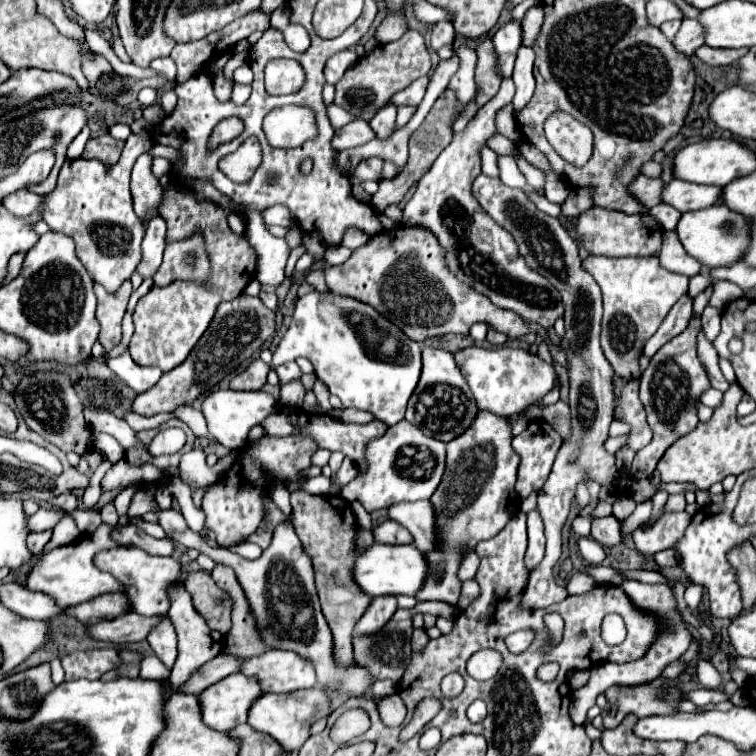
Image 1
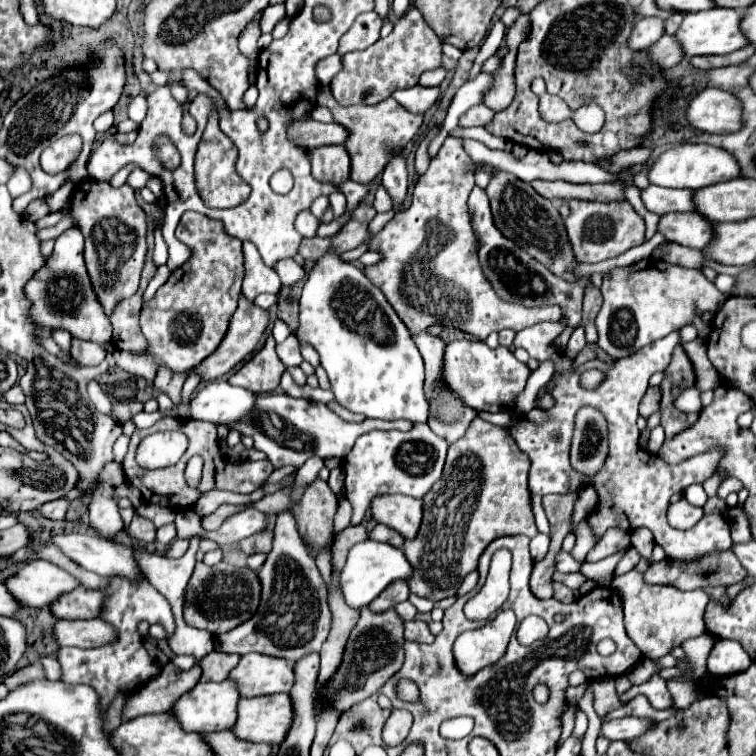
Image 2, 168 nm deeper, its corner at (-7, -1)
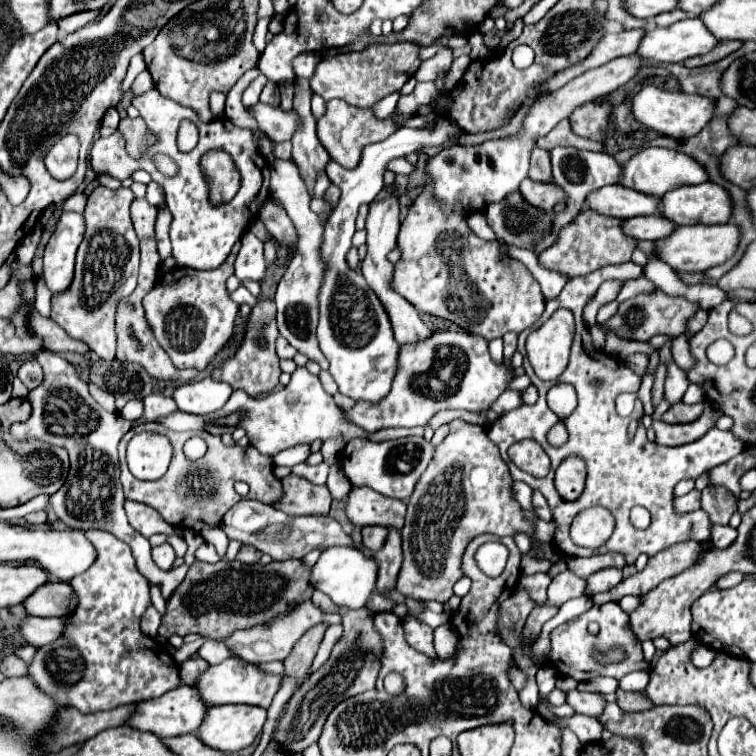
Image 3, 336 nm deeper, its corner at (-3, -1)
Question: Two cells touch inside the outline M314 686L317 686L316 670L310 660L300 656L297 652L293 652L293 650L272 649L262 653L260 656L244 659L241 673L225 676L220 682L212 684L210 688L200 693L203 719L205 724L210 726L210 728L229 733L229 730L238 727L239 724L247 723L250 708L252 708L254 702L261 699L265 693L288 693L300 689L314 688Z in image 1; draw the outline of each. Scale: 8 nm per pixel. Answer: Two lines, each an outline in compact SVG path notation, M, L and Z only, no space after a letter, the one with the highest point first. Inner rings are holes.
M272 649L260 656L244 659L241 673L245 676L257 676L265 693L288 693L317 686L314 664L293 650Z
M225 676L200 693L203 719L214 730L227 732L248 721L250 708L265 695L257 676Z

